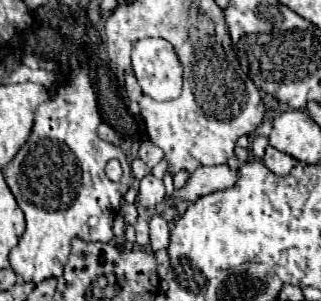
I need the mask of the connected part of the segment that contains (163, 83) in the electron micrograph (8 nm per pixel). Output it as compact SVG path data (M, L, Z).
M140 39L132 51L132 67L146 95L156 101L176 99L182 89L182 67L164 39Z

